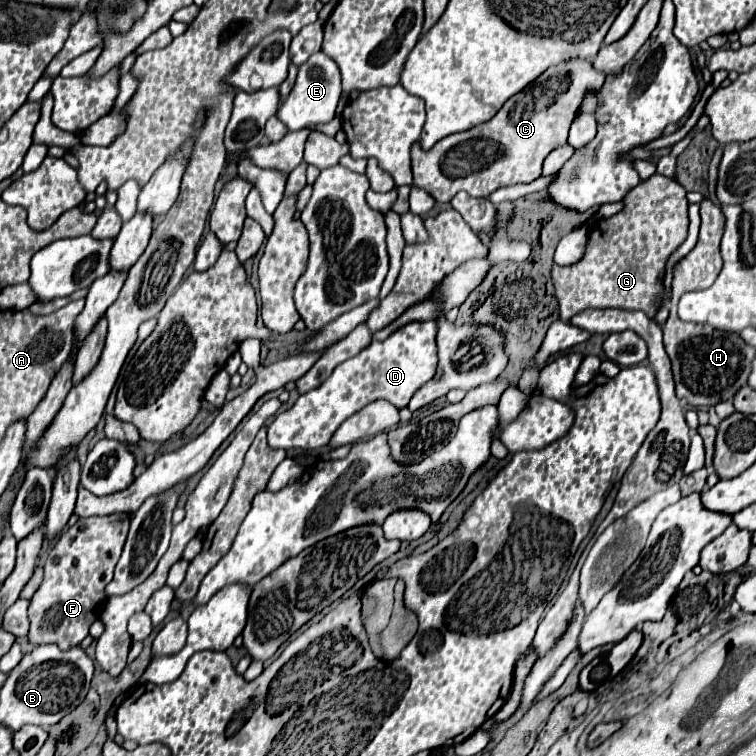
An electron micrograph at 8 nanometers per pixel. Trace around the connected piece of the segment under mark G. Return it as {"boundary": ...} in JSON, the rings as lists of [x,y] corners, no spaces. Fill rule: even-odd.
{"boundary":[[[653,175],[625,195],[625,209],[591,227],[585,257],[569,267],[553,265],[553,285],[561,309],[561,321],[569,321],[583,309],[641,309],[649,317],[657,313],[657,297],[663,291],[669,255],[687,237],[685,189],[663,175]],[[637,253],[641,257],[637,257]]]}

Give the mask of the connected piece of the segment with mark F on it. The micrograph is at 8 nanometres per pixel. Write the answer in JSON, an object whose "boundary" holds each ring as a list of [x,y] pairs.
{"boundary":[[[127,513],[79,519],[73,527],[59,533],[45,565],[43,581],[29,599],[29,631],[27,641],[33,645],[57,645],[61,651],[77,647],[105,605],[105,585],[113,579],[113,569],[121,557],[129,529]]]}

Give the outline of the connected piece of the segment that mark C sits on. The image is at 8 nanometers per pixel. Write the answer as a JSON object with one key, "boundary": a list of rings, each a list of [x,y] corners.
{"boundary":[[[569,59],[569,63],[561,63],[557,67],[549,67],[545,75],[539,75],[521,95],[513,95],[505,107],[487,123],[481,123],[465,133],[455,133],[441,139],[429,151],[423,151],[419,145],[411,149],[411,163],[413,163],[413,183],[425,189],[435,201],[449,203],[459,191],[467,191],[471,197],[487,197],[499,187],[515,185],[515,183],[531,183],[541,175],[541,167],[545,157],[567,143],[569,127],[579,113],[579,107],[585,99],[587,89],[601,89],[605,81],[605,73],[597,71],[591,61],[585,59]]]}

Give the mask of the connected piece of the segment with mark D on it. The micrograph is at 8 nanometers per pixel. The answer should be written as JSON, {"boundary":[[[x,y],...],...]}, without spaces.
{"boundary":[[[435,321],[409,323],[407,329],[399,329],[385,341],[373,340],[359,355],[341,363],[333,369],[331,377],[323,381],[317,389],[307,391],[297,399],[297,403],[277,415],[269,425],[269,445],[279,449],[317,449],[331,441],[337,427],[361,411],[365,405],[385,399],[397,409],[407,407],[409,399],[417,389],[425,385],[435,375],[437,369],[437,345],[435,345],[437,325]]]}

